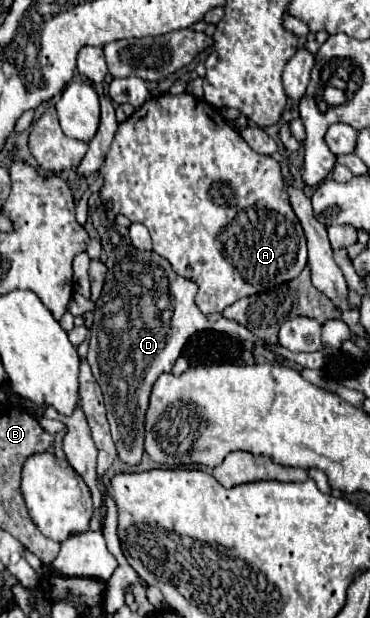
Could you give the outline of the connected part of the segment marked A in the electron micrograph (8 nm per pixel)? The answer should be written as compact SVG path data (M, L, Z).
M182 92L176 96L174 94L154 96L154 98L146 100L146 104L140 106L128 120L124 120L118 126L118 132L114 136L110 152L98 174L104 180L104 184L100 188L100 198L112 206L114 214L124 214L132 222L146 224L146 228L150 230L152 242L154 242L154 252L160 254L162 258L166 258L172 264L172 268L176 270L176 274L190 278L198 284L196 304L204 316L208 316L212 312L222 312L226 306L234 304L236 300L240 300L244 296L252 296L252 294L260 292L262 288L268 290L268 288L274 288L276 284L288 282L288 280L296 278L300 274L300 270L306 266L306 236L304 236L304 230L290 206L286 184L280 174L280 164L272 156L254 152L244 142L244 138L232 126L228 126L228 122L224 120L224 116L220 114L218 108L214 108L212 104L206 104L206 100L194 98L188 92Z

